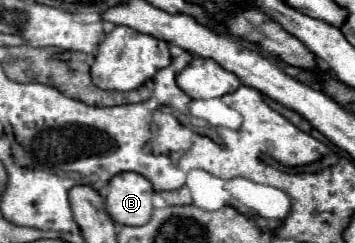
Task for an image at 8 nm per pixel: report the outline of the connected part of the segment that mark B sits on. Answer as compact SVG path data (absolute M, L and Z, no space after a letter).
M136 172L116 174L108 184L106 210L114 222L124 226L142 226L152 216L150 180Z

